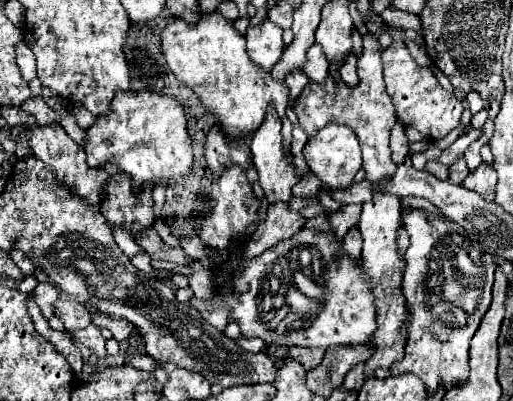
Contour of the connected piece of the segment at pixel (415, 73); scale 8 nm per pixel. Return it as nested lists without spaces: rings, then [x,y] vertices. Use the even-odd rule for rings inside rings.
[[[393,42],[387,50],[381,52],[381,62],[383,62],[383,74],[385,74],[385,84],[387,84],[387,94],[391,96],[397,118],[405,126],[413,126],[421,134],[429,136],[431,140],[441,140],[445,138],[455,126],[459,126],[463,113],[463,106],[457,100],[453,92],[447,92],[433,72],[429,68],[417,66],[413,56],[409,54],[407,46],[403,42]]]

